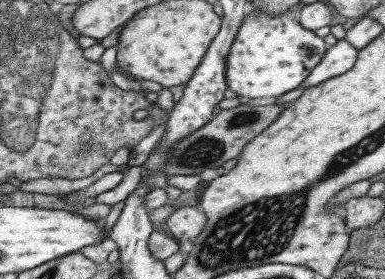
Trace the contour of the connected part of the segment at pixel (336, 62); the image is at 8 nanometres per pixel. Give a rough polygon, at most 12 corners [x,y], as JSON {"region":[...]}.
{"region":[[346,40],[327,47],[298,87],[308,88],[344,74],[358,50]]}

